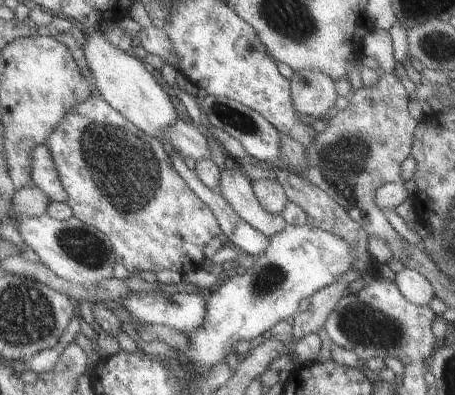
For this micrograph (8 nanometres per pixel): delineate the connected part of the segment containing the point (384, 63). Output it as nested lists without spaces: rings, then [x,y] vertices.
[[[383,27],[373,28],[361,41],[361,54],[374,59],[384,73],[393,73],[398,66],[392,58],[390,35]]]

